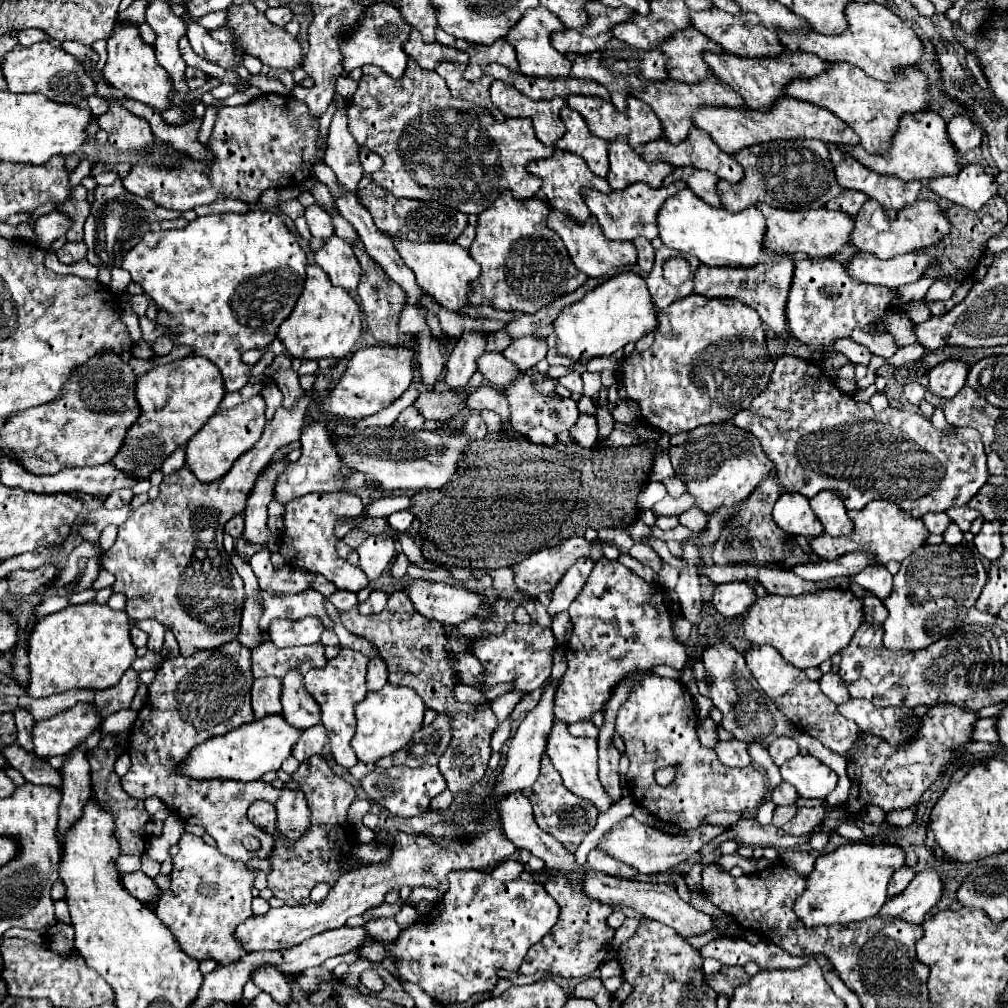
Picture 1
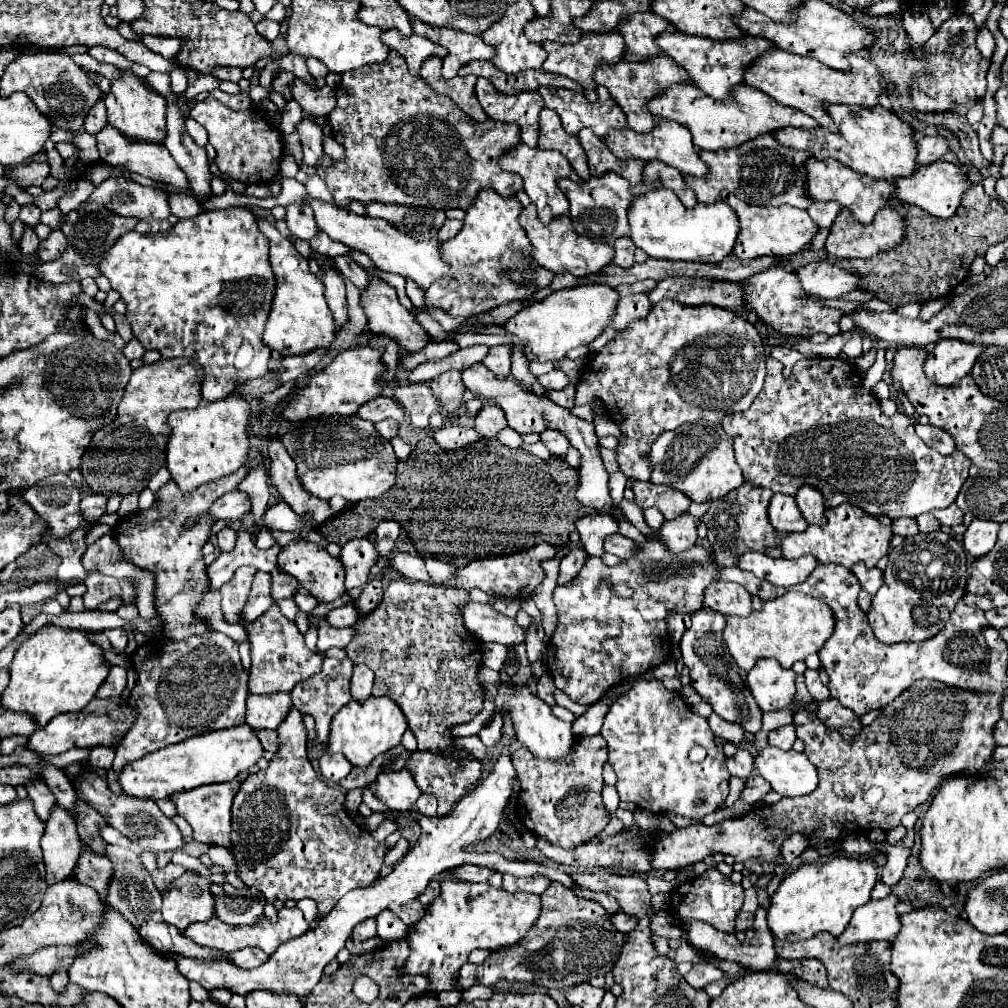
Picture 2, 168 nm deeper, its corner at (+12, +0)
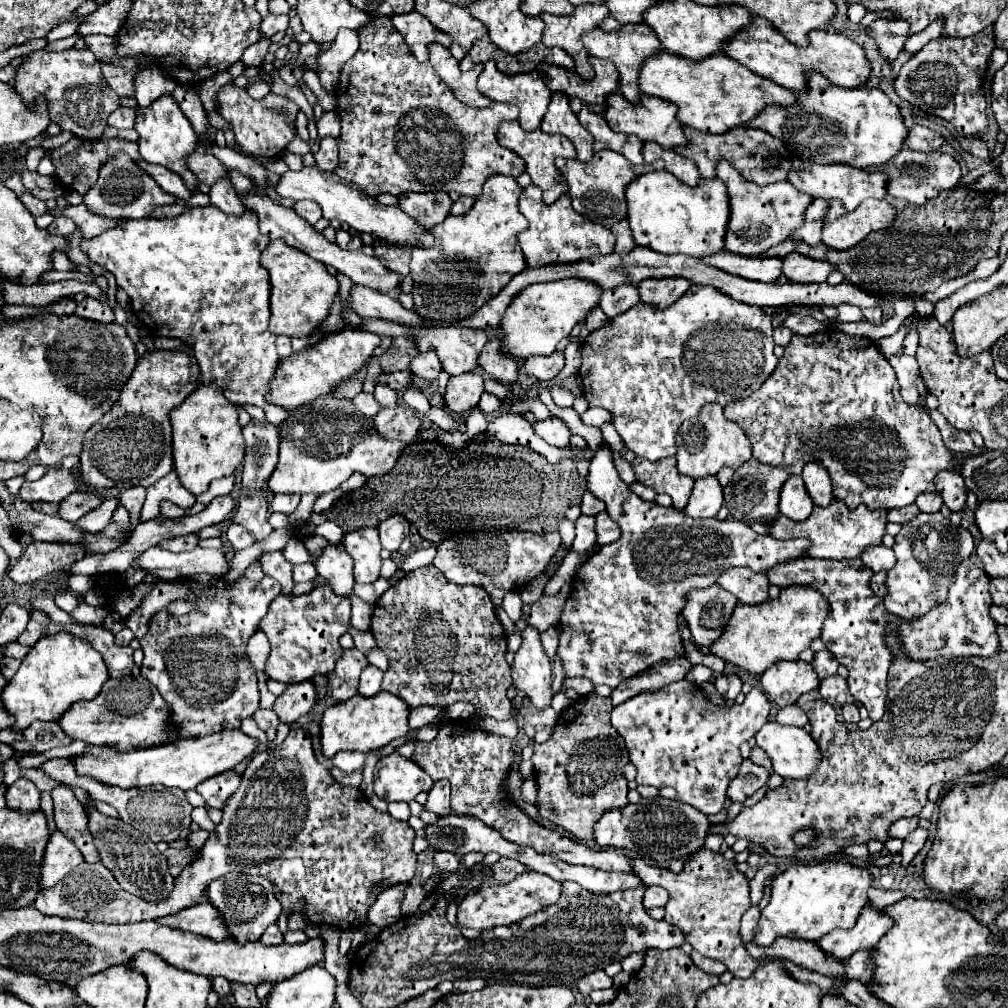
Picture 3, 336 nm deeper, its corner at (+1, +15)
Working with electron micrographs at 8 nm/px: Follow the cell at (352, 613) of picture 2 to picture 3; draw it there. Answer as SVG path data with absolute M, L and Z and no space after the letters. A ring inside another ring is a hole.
M314 588L302 596L276 596L260 624L260 630L268 636L272 646L266 662L266 674L272 680L286 684L310 680L314 674L330 674L344 652L338 640L348 632L348 624L350 600L334 594L330 588Z

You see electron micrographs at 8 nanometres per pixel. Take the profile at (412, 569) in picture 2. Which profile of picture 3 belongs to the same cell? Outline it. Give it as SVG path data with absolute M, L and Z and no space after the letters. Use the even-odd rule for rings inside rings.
M464 530L454 534L452 538L440 540L438 544L438 552L434 556L434 566L454 584L474 584L480 588L486 588L486 592L490 594L490 600L494 604L494 608L502 606L502 598L506 592L510 590L518 590L522 586L526 586L530 582L530 578L540 576L550 558L556 554L556 550L560 548L562 540L558 532L548 532L548 534L534 534L534 532L520 532L520 530L512 530L512 532L496 532L496 530Z

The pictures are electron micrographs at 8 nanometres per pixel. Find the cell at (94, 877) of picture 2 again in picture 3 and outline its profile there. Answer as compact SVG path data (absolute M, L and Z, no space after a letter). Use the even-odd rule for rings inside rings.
M58 786L52 790L54 800L54 820L60 832L74 842L74 846L82 852L86 862L98 862L98 852L88 830L88 816L84 806L76 800L74 792L68 786Z

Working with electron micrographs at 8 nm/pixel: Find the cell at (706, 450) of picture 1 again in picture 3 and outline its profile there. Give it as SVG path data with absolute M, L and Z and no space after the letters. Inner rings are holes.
M706 404L698 416L686 420L676 436L676 458L678 458L678 470L690 478L702 478L708 474L716 474L724 466L738 468L746 460L752 458L752 448L738 424L732 420L726 420L724 410L720 404Z

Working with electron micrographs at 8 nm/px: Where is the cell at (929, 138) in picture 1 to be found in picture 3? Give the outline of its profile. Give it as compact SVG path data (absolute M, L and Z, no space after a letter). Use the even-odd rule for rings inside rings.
M808 72L806 92L796 94L794 106L770 104L770 108L764 108L746 126L762 128L764 132L770 132L770 136L778 136L796 158L816 164L850 164L854 168L888 162L904 148L908 136L898 106L890 102L882 90L870 86L834 86L818 72Z

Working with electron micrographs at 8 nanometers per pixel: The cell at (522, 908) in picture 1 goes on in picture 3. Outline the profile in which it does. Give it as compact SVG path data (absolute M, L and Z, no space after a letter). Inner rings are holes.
M524 872L508 884L494 884L494 882L486 880L480 892L468 894L462 900L462 904L458 906L458 924L464 928L474 928L474 930L508 926L546 906L556 904L560 894L562 894L562 884L552 880L546 874L538 874L538 872Z

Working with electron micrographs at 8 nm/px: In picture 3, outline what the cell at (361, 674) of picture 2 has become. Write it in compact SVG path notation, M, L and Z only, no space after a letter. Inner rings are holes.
M366 666L362 676L360 676L360 686L358 686L358 694L360 696L374 696L380 692L380 684L382 684L382 672L376 666Z

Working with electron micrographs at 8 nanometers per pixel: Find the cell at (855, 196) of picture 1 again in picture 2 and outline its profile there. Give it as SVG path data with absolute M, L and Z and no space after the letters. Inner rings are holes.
M819 201L813 203L807 209L807 213L811 215L811 219L819 225L819 233L811 241L811 247L815 247L815 249L821 249L823 247L823 243L827 239L827 233L831 229L831 223L835 221L835 215L839 215L839 211L841 211L839 203L819 203Z

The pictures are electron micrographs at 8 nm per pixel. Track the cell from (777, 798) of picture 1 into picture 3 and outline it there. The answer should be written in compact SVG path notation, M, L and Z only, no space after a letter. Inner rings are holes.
M744 760L738 776L728 786L728 798L732 802L744 802L758 788L762 788L766 784L768 776L770 776L770 772L766 768L762 768L758 764L752 764L750 760Z

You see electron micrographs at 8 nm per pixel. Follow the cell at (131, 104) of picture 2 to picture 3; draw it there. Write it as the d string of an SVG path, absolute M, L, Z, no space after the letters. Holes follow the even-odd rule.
M162 96L158 98L152 106L148 108L136 108L138 118L136 118L136 130L140 134L140 154L146 162L150 164L160 164L166 166L168 170L176 172L184 184L190 190L198 188L198 178L194 176L194 172L190 172L190 168L186 168L186 160L188 156L198 148L198 136L190 124L190 120L186 120L186 116L182 114L182 110L178 108L176 100L172 96Z

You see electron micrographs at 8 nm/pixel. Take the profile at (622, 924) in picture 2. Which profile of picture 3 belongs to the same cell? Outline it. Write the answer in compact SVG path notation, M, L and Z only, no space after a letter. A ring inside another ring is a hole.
M650 886L646 888L644 894L644 908L656 908L656 906L664 906L668 902L668 892L662 886Z

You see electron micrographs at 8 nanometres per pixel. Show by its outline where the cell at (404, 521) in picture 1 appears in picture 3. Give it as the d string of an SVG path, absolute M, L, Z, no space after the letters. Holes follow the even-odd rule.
M394 514L394 516L386 518L384 522L380 522L378 532L380 532L382 548L396 552L400 548L402 540L410 534L410 522L406 522L406 518L402 518L400 514Z

